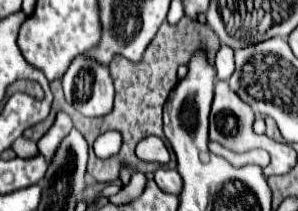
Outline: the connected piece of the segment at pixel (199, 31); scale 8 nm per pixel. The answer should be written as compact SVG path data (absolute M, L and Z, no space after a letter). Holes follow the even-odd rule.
M181 18L179 24L171 26L167 22L161 24L157 36L153 38L153 42L149 44L149 48L143 54L143 60L139 64L133 62L125 62L125 58L115 58L109 64L109 72L115 84L115 106L107 116L99 116L99 118L85 118L81 114L77 114L77 110L73 110L73 106L69 106L63 98L63 90L61 90L61 82L51 82L51 92L53 92L53 104L51 104L51 114L39 124L33 126L29 130L25 130L25 138L33 138L35 142L49 130L49 126L53 124L53 118L57 114L57 110L65 110L71 118L75 128L85 136L87 144L89 144L89 166L87 166L87 174L95 180L95 182L115 182L119 180L119 168L121 166L131 166L137 172L149 174L153 172L159 164L155 162L143 162L135 156L135 146L141 138L145 136L159 136L163 138L163 128L161 128L161 112L163 112L163 104L169 96L169 92L175 88L177 84L177 68L181 64L187 64L189 58L193 56L195 50L205 48L209 54L209 60L215 60L215 52L219 48L219 40L215 36L215 32L209 26L203 26L199 22L189 22L189 18ZM107 130L117 130L123 136L123 144L121 144L121 154L119 156L111 156L107 160L101 160L93 154L93 142L99 134L107 132Z

